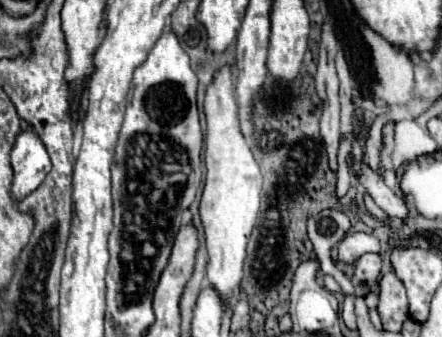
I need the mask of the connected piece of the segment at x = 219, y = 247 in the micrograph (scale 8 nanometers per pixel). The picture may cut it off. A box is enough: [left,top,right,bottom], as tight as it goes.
[199,64,261,308]

